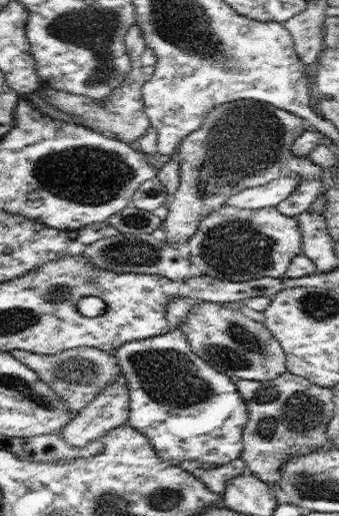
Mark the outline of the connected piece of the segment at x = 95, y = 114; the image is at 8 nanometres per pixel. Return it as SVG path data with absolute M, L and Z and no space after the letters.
M136 24L127 31L124 41L129 59L131 59L131 72L125 76L127 79L124 79L119 87L113 89L112 94L106 99L98 101L98 99L92 99L92 97L86 95L75 95L68 91L54 90L45 86L41 86L40 89L43 90L44 99L47 103L72 115L80 126L85 126L103 136L118 139L125 144L135 145L135 142L145 135L151 127L149 116L144 110L142 98L142 87L147 77L143 74L141 55L145 51L146 43L143 40L140 28Z

